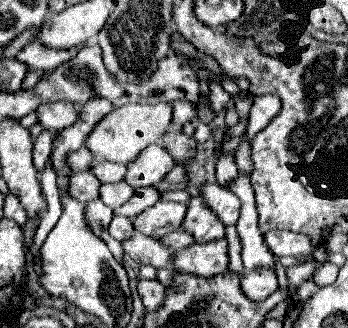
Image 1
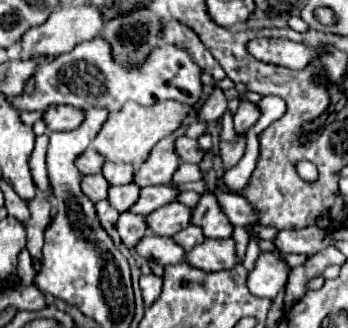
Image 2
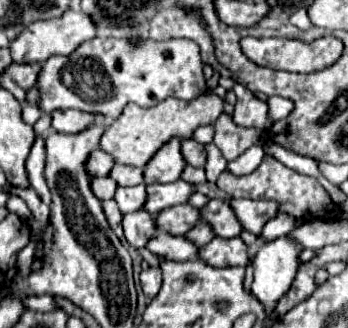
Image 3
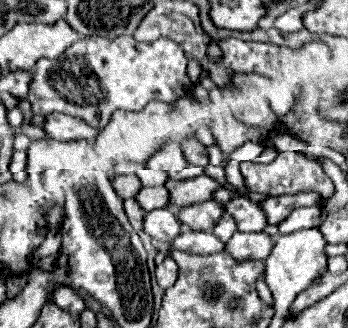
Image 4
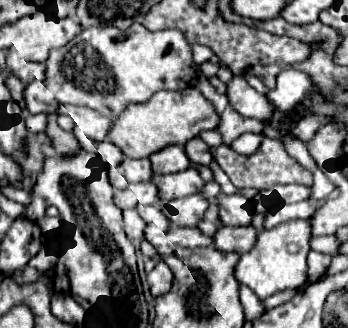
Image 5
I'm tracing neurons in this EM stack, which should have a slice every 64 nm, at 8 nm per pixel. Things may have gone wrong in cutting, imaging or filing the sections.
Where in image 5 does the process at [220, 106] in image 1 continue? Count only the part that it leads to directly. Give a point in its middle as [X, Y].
[172, 118]

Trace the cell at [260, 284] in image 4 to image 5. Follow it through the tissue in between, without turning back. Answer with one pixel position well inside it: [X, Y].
[253, 309]

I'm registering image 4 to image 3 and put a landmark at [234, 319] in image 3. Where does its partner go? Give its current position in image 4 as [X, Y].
[249, 316]

